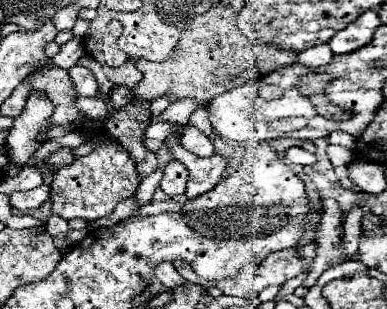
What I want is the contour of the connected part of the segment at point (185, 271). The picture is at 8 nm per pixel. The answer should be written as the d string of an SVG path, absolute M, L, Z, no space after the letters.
M176 260L174 262L174 266L176 266L176 270L178 270L178 274L184 278L184 280L190 280L190 282L196 282L196 284L202 284L204 288L208 288L208 286L212 286L210 282L206 282L206 280L200 280L198 278L198 274L192 270L192 266L188 266L184 260Z

